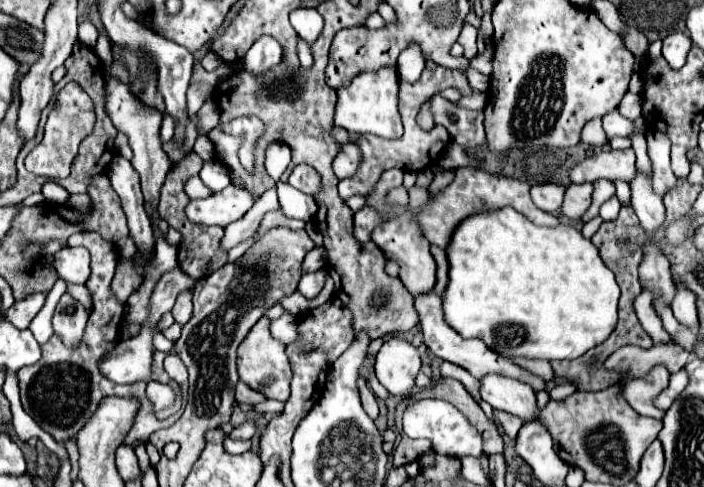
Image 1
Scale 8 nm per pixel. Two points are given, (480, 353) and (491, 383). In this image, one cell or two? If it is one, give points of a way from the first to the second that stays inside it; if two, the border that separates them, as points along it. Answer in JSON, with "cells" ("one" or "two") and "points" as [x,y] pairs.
{"cells":"two","points":[[479,379],[482,379],[489,373],[501,374],[502,376],[509,376],[510,378],[517,378],[522,382],[527,382],[537,391]]}

